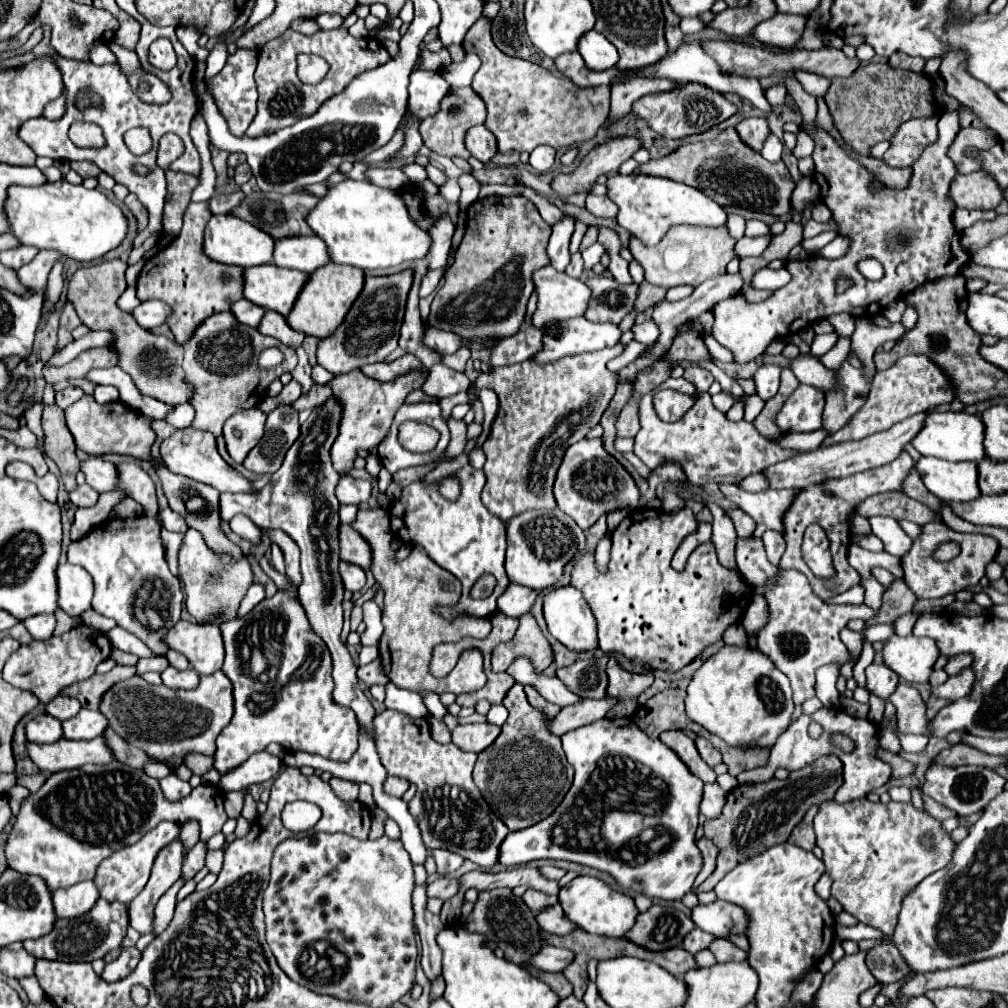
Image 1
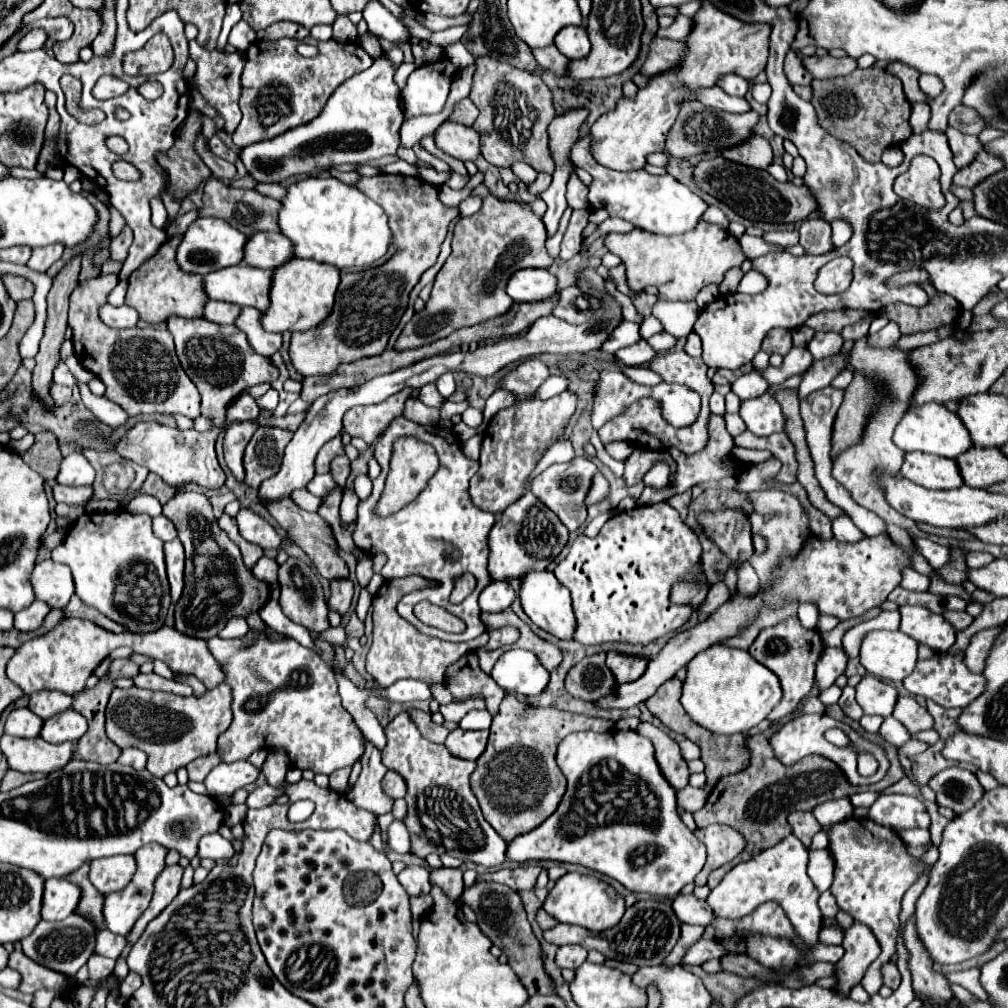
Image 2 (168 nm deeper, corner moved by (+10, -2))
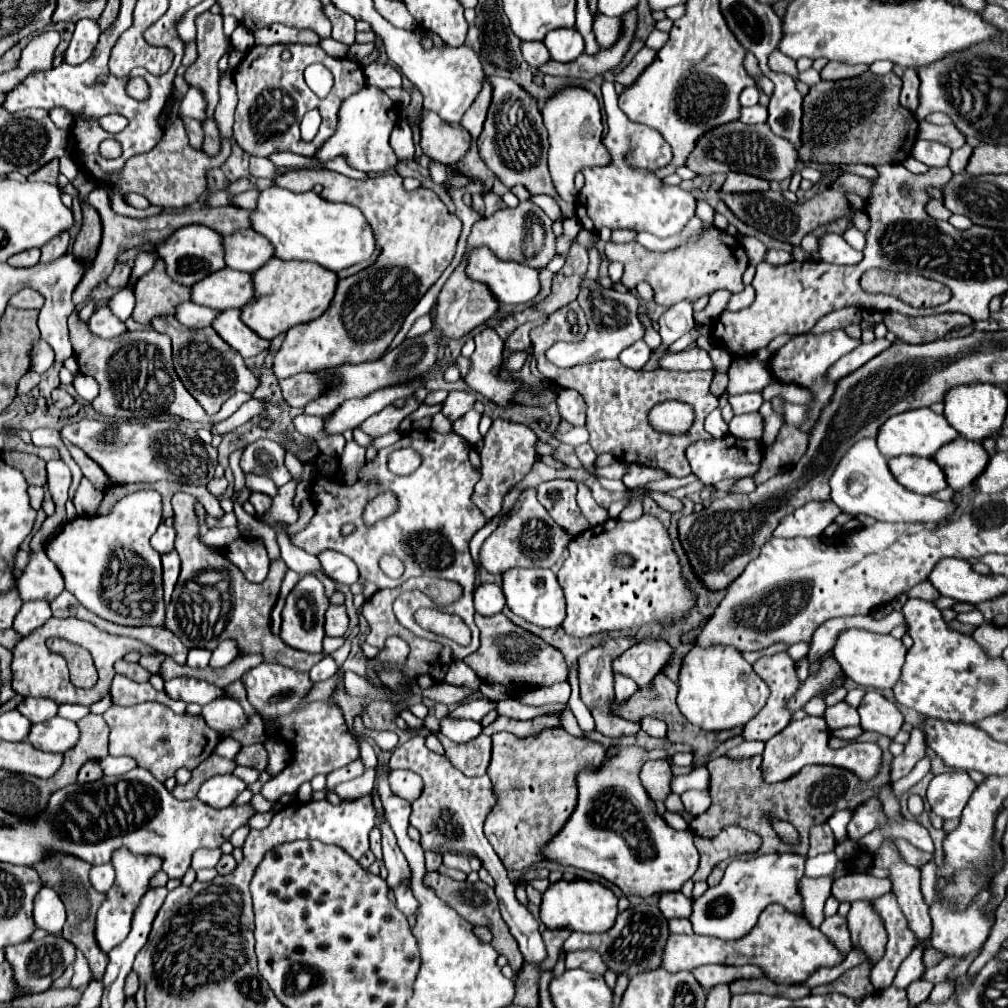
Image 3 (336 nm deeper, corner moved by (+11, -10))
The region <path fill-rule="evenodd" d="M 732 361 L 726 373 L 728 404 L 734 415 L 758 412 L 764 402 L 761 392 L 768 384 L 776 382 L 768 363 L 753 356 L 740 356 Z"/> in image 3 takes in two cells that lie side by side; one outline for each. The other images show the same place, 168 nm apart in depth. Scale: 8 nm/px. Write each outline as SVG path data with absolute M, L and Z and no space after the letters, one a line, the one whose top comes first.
M740 356L733 359L729 367L727 394L736 396L743 393L763 392L764 388L772 382L773 375L769 370L768 363L761 362L753 356Z
M751 392L729 396L728 404L733 409L734 415L758 412L764 402L761 395L760 392Z

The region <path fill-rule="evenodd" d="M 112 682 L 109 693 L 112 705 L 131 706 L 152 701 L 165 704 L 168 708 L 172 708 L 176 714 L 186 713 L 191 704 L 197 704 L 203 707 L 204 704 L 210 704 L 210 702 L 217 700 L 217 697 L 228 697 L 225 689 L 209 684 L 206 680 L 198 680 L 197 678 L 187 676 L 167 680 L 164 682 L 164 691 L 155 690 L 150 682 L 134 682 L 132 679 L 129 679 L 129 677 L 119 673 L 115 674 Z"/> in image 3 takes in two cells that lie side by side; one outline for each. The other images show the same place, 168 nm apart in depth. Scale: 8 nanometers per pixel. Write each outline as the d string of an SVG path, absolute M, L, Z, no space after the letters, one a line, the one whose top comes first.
M116 673L110 688L112 705L131 706L142 702L159 702L172 708L176 714L186 713L190 706L182 700L172 700L164 691L155 690L150 682L134 682L127 676Z
M187 676L172 678L164 682L164 692L172 700L182 700L188 706L197 704L203 707L204 704L217 700L217 697L228 697L225 689L209 684L206 680Z

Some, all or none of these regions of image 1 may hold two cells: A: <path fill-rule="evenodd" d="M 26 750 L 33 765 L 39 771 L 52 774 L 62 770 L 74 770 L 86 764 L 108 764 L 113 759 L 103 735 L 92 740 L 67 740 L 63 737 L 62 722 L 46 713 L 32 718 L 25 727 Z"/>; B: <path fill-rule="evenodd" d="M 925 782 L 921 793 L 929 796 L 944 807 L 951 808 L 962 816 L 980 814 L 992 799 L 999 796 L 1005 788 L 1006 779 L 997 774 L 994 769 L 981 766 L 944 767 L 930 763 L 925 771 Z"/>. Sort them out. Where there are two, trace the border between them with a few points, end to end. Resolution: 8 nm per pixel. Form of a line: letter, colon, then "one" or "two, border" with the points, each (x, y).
A: two, border (62, 737), (47, 743), (27, 741)
B: one

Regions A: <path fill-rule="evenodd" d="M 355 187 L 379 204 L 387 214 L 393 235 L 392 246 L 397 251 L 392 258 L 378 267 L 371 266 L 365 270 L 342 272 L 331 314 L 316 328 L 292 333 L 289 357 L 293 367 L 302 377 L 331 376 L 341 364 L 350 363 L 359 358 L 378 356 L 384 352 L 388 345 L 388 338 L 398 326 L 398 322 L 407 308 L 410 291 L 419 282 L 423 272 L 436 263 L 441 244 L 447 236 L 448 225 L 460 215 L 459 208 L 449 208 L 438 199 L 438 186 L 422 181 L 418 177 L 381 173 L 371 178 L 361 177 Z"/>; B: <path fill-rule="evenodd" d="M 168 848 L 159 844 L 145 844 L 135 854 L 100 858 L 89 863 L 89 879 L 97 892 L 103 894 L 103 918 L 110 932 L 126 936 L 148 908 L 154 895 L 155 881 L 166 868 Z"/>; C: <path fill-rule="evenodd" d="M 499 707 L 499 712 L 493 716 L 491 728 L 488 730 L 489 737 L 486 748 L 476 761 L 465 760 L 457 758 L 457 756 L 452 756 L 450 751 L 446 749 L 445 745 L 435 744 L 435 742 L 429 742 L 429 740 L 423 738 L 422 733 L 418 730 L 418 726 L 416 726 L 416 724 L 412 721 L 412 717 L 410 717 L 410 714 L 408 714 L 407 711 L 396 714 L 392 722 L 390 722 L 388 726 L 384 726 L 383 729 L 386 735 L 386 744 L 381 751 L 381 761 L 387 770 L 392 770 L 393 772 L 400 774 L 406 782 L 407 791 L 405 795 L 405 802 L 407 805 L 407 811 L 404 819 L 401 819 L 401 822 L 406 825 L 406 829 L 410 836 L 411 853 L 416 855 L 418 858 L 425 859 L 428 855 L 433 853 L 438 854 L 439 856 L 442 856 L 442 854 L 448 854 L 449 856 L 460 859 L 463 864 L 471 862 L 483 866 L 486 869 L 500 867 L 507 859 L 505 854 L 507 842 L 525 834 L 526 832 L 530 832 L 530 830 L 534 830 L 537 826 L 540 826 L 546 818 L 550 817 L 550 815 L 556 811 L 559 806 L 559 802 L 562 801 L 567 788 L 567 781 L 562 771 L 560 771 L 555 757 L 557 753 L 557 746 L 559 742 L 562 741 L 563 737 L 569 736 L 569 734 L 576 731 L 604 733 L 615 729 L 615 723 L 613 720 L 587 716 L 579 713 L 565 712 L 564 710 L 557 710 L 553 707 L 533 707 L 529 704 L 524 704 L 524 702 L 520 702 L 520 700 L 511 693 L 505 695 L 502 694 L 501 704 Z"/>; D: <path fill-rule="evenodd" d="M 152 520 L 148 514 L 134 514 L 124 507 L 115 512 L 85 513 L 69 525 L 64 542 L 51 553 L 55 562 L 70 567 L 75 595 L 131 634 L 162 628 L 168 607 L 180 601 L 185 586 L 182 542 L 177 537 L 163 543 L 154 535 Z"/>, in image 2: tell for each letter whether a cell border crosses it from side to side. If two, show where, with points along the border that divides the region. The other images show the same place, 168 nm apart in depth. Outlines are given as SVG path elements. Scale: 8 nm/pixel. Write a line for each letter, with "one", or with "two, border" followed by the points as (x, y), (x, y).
A: one
B: two, border (135, 854), (136, 868), (129, 883), (120, 891), (110, 892), (105, 897)
C: two, border (476, 761), (476, 767), (470, 775), (471, 791), (477, 800), (485, 821), (506, 842)
D: two, border (163, 543), (164, 567), (171, 601)

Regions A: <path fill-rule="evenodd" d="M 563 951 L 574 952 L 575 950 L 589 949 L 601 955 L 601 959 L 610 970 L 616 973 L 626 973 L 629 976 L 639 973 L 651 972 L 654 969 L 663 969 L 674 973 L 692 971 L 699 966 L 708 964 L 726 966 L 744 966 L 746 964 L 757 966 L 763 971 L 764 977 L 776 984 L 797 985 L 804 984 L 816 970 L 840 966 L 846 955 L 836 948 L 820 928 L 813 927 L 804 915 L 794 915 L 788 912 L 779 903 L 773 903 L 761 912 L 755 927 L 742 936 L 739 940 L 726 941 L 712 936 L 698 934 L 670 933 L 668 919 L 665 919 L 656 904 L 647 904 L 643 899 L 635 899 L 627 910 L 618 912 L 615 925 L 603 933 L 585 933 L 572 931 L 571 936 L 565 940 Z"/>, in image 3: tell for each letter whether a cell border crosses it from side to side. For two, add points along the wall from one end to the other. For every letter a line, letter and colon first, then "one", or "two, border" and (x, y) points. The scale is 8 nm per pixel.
A: two, border (670, 933), (663, 946), (660, 968)

